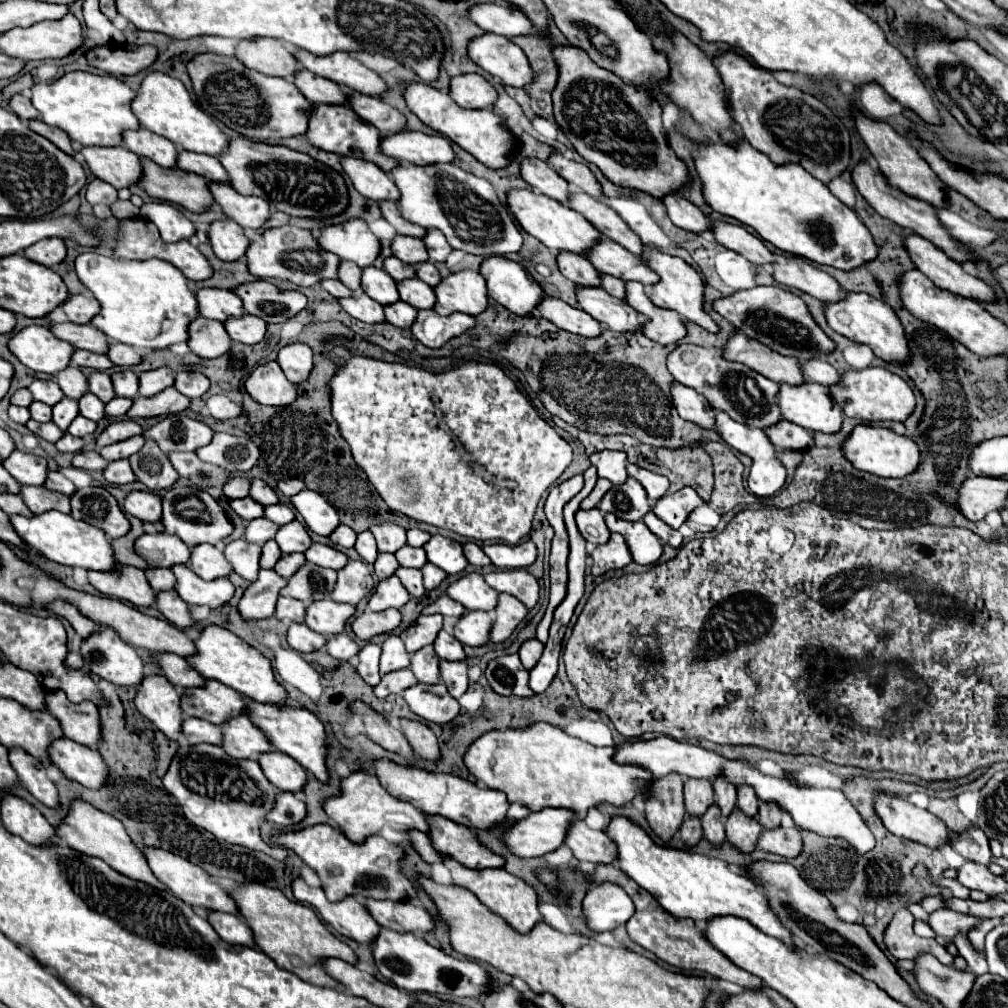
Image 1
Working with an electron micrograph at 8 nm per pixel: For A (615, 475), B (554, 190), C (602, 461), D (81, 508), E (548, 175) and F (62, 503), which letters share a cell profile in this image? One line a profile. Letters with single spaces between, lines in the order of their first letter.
A C
B E
D
F

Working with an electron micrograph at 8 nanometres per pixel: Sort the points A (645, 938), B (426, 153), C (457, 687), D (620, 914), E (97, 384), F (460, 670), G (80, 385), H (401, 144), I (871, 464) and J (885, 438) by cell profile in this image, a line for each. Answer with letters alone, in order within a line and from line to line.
A
B H
C F
D
E
G
I J

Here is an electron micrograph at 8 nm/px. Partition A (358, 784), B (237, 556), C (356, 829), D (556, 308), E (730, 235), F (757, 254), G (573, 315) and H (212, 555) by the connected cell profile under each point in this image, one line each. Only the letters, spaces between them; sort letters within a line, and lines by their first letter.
A C
B
D G
E F
H

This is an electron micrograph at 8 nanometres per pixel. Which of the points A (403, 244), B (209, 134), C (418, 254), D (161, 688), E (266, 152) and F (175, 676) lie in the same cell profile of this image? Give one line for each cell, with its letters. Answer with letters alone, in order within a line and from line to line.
A C
B
D
E
F

